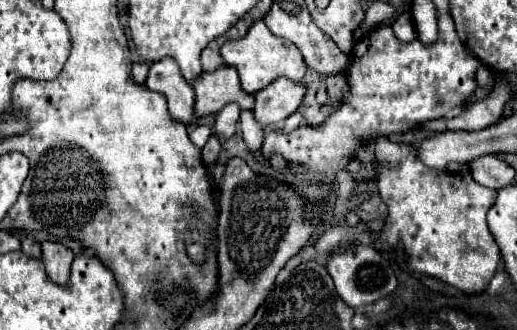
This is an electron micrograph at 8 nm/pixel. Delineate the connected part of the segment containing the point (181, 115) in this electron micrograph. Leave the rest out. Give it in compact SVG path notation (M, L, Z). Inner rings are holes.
M160 59L150 65L150 73L146 79L146 87L150 91L160 91L168 99L170 115L176 121L184 121L186 125L194 125L194 91L180 75L180 67L176 67L174 59Z

